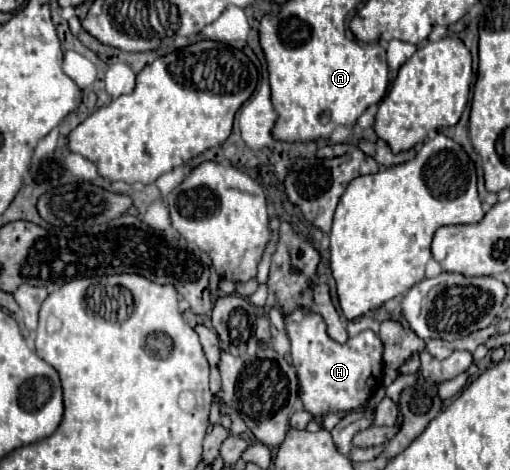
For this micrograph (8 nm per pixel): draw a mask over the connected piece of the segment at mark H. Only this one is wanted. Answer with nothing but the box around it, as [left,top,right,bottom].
[285,311,383,417]

